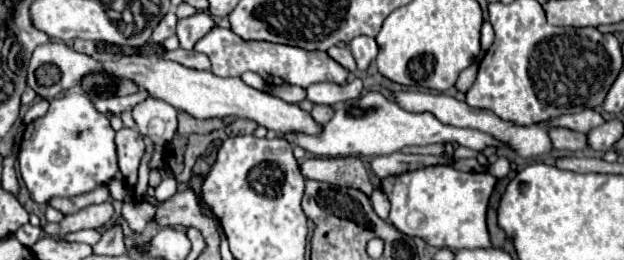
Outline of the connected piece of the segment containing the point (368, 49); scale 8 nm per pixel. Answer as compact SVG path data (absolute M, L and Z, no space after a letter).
M360 35L360 37L356 37L356 39L350 41L350 51L352 51L352 55L354 55L356 63L358 63L358 69L360 69L360 71L366 71L368 65L370 65L370 63L376 59L376 55L378 55L378 45L376 45L374 39Z

